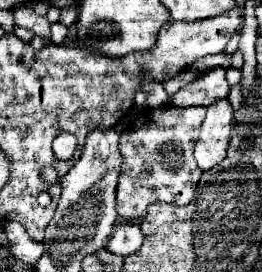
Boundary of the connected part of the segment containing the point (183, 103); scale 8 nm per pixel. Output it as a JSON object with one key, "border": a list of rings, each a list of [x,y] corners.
{"border":[[[213,67],[205,71],[201,77],[191,81],[187,87],[183,87],[179,93],[171,97],[171,105],[175,107],[191,107],[191,105],[211,105],[215,97],[227,97],[231,91],[227,79],[225,79],[225,69],[223,67]]]}

